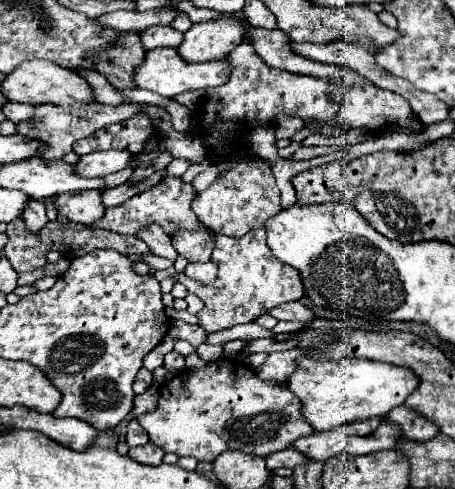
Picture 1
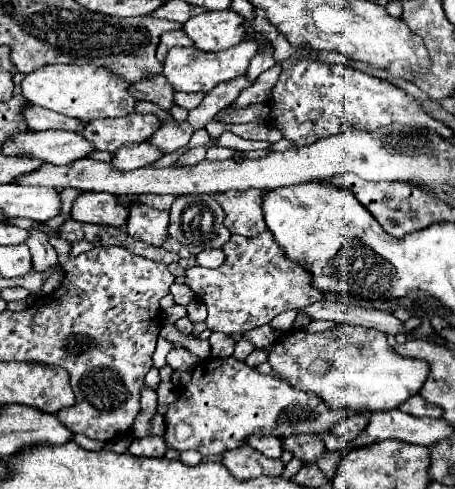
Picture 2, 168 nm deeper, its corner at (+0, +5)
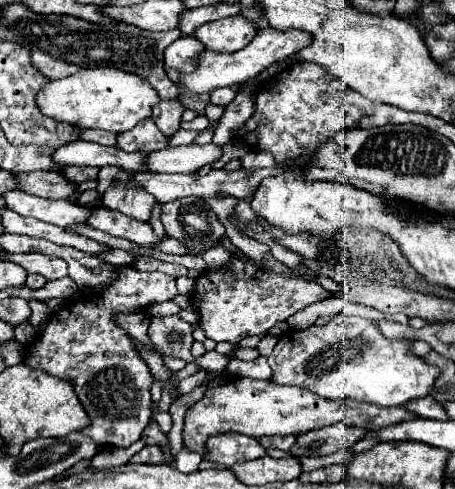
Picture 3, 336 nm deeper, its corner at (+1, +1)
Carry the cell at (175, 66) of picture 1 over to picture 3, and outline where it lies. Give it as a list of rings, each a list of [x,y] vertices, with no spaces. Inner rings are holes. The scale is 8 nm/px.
[[[264,26],[258,30],[256,38],[242,50],[238,52],[232,52],[232,54],[220,54],[220,52],[202,52],[200,54],[200,64],[198,68],[188,74],[188,76],[182,76],[182,82],[180,86],[186,88],[188,92],[192,94],[204,94],[204,92],[212,92],[214,88],[222,88],[222,86],[230,86],[230,88],[236,88],[240,86],[244,80],[260,74],[262,70],[266,70],[268,66],[276,64],[276,62],[282,62],[290,56],[294,56],[296,52],[300,52],[302,48],[306,48],[310,44],[312,36],[302,32],[302,30],[296,30],[296,28],[290,28],[290,30],[274,30],[270,26]],[[220,80],[238,80],[238,84],[228,84],[228,82],[220,82]]]

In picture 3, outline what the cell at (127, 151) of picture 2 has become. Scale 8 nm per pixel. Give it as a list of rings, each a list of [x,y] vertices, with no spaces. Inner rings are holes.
[[[188,144],[188,146],[168,146],[164,150],[148,154],[148,168],[150,172],[198,172],[204,166],[214,164],[222,158],[222,146],[216,144]]]

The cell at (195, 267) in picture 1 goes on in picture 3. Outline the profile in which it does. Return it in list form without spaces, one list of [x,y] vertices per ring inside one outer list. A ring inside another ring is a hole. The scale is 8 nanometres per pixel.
[[[218,244],[218,246],[210,248],[210,250],[206,250],[206,252],[202,254],[202,258],[204,258],[206,264],[210,264],[210,266],[224,266],[224,264],[230,260],[230,252],[228,252],[226,248],[222,248],[222,244]]]

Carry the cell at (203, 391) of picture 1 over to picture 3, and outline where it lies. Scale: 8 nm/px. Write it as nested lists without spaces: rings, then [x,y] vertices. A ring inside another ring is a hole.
[[[230,378],[228,384],[222,384],[218,388],[210,388],[206,392],[206,396],[196,402],[192,408],[188,408],[186,412],[186,424],[184,424],[184,446],[188,446],[190,450],[202,454],[206,452],[206,440],[210,436],[216,434],[224,434],[224,432],[238,432],[238,434],[246,434],[246,436],[296,436],[314,428],[322,428],[322,426],[330,426],[336,422],[344,422],[348,426],[358,426],[364,430],[380,430],[384,426],[394,426],[406,420],[414,420],[418,416],[414,416],[412,412],[406,412],[406,408],[378,408],[366,402],[356,402],[356,400],[326,400],[320,398],[318,394],[306,390],[306,388],[298,388],[298,386],[278,386],[274,382],[266,382],[266,380],[252,380],[252,378]]]

